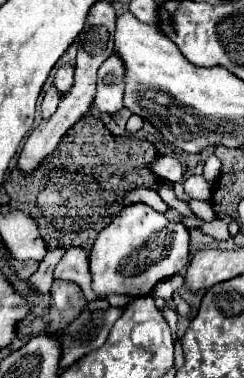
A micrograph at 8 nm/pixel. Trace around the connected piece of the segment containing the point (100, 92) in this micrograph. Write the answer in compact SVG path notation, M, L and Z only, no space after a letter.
M109 56L97 74L97 92L93 106L99 112L115 114L123 108L123 62L117 56Z

